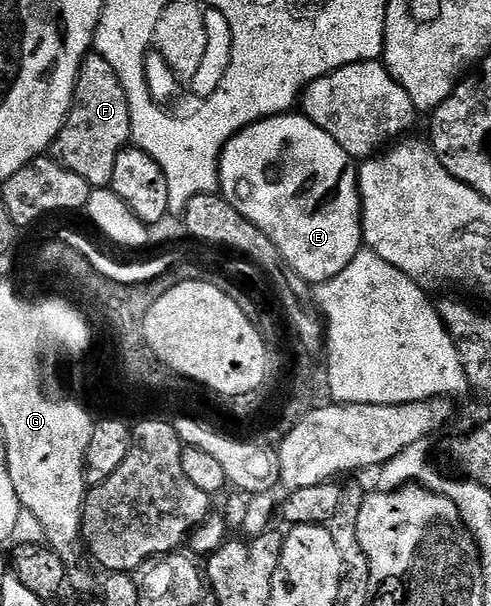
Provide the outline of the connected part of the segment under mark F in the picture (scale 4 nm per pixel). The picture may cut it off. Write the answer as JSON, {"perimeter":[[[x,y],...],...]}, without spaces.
{"perimeter":[[[97,51],[86,54],[78,72],[78,82],[74,88],[74,101],[66,116],[64,127],[52,146],[52,156],[68,171],[76,171],[80,179],[89,183],[91,189],[105,189],[112,183],[112,171],[116,168],[116,155],[131,144],[130,112],[128,95],[108,64]]]}

